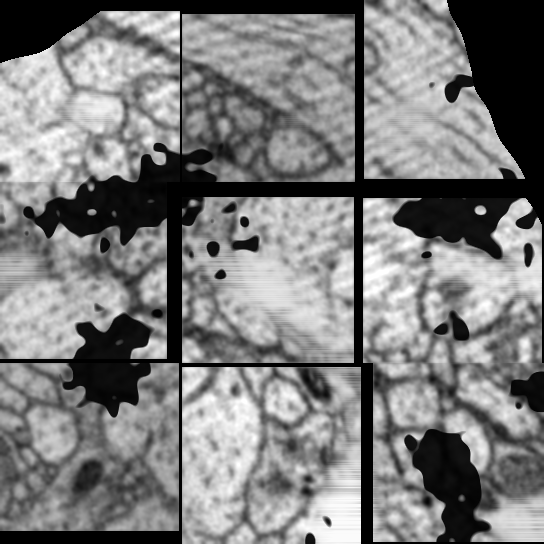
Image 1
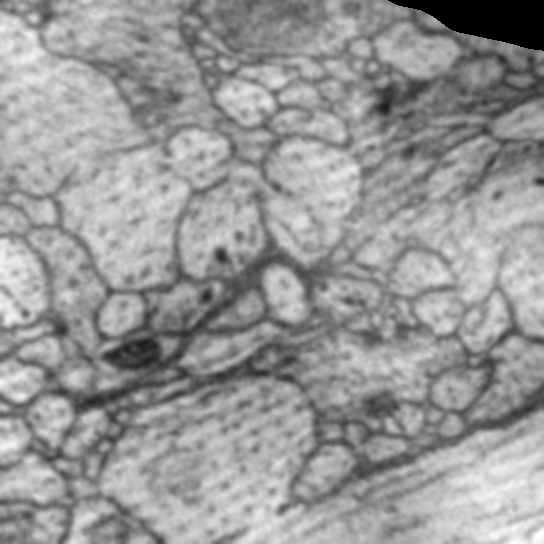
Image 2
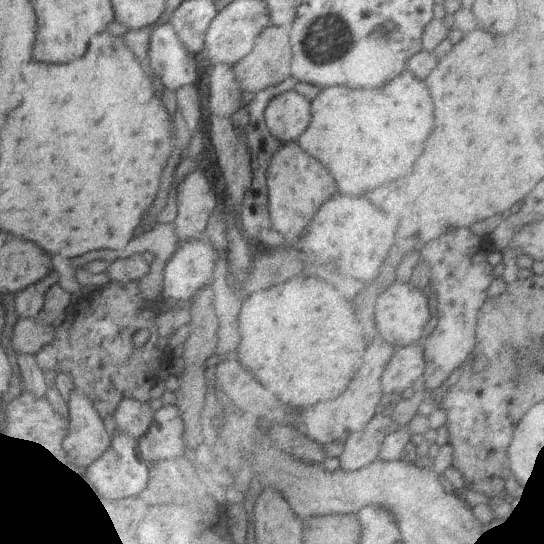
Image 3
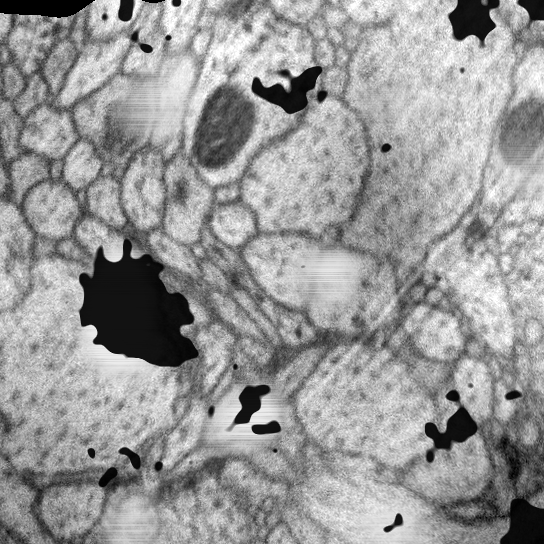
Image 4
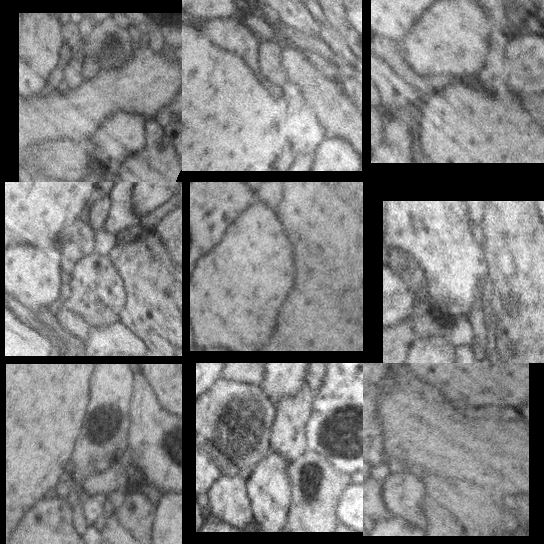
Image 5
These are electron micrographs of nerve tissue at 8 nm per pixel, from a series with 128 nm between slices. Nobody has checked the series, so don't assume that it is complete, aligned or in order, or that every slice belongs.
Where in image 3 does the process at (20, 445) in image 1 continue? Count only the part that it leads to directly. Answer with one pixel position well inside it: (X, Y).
(463, 278)

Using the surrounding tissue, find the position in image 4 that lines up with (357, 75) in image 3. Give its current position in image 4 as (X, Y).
(276, 135)

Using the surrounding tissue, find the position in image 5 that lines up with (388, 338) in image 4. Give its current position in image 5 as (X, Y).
(508, 71)

